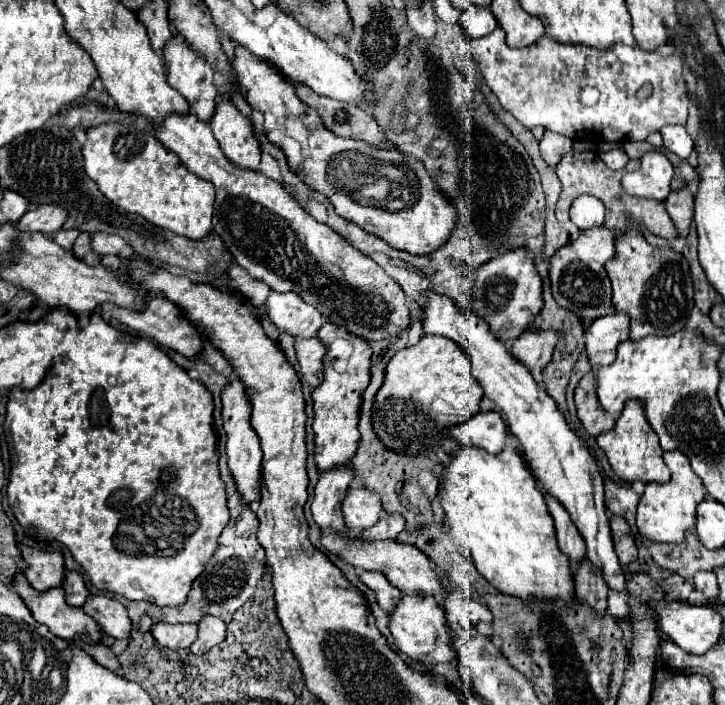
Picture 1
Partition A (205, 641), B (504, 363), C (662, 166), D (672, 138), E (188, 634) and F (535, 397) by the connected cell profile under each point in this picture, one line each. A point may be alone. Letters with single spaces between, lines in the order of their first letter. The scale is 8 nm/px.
A
B F
C
D
E

